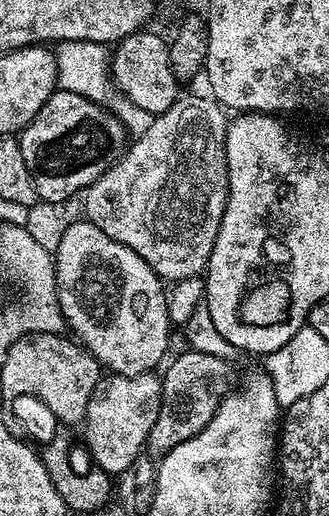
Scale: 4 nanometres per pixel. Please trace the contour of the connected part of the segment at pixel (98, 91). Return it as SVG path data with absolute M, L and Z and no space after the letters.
M64 41L55 49L56 63L58 64L57 87L64 91L85 96L88 100L94 100L105 110L111 110L112 115L123 123L125 129L134 129L140 133L150 128L155 115L146 109L138 108L123 94L116 92L115 83L111 79L111 53L105 43L94 41Z

